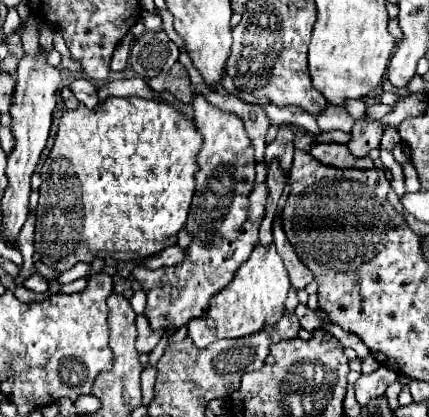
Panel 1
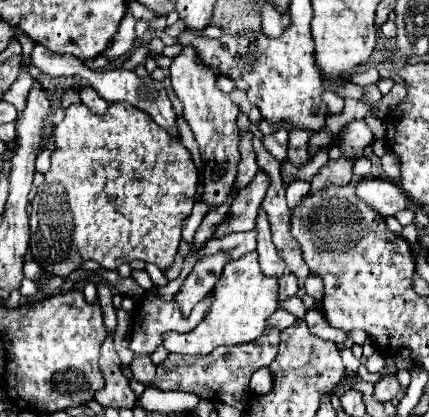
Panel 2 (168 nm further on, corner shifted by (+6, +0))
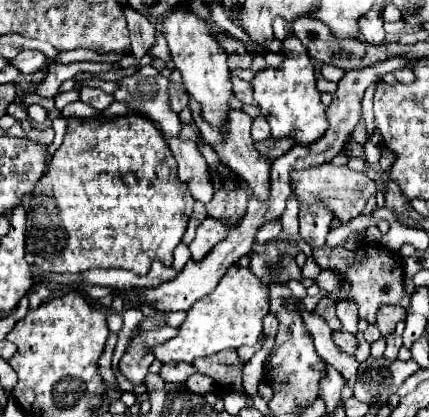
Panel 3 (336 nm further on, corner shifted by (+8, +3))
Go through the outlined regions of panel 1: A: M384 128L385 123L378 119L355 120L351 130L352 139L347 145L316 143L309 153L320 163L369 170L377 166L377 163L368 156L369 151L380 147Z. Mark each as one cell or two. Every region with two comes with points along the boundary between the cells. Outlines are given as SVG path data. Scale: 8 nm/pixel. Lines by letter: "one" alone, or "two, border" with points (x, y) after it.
A: two, border (347, 145), (346, 147), (355, 156), (367, 156)

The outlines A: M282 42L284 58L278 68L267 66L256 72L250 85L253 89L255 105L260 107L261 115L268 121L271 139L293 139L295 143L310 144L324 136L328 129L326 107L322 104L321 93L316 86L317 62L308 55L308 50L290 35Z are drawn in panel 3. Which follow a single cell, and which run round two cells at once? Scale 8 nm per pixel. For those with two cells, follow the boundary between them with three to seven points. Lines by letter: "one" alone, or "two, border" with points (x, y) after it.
A: one

